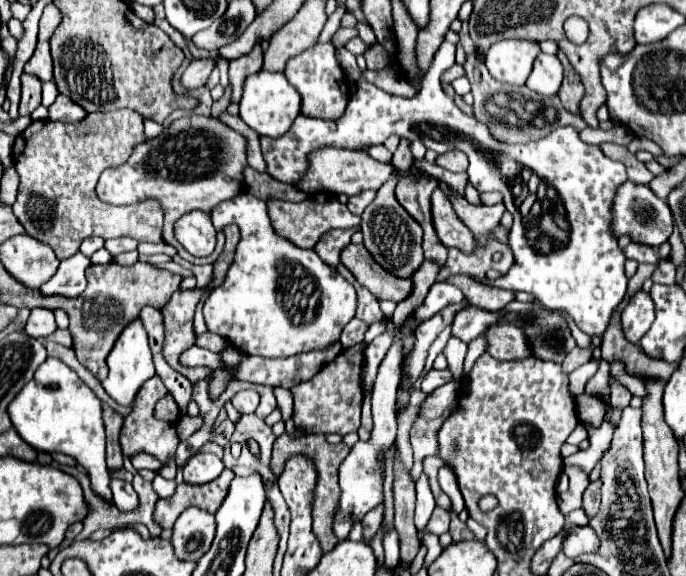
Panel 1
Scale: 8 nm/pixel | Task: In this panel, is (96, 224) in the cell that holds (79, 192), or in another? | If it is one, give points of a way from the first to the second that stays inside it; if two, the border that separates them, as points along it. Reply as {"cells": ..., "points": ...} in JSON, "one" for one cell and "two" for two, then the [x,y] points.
{"cells":"one","points":[[90,209]]}

